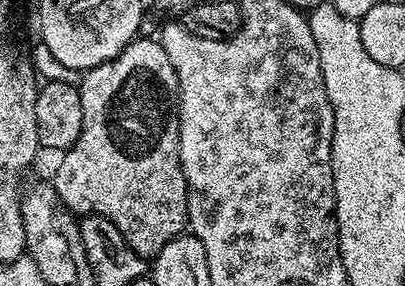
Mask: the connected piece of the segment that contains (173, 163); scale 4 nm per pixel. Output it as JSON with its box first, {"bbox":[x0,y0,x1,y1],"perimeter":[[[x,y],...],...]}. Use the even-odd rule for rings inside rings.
{"bbox":[51,36,189,260],"perimeter":[[[141,36],[130,42],[127,48],[123,48],[123,52],[119,52],[119,56],[84,71],[82,78],[85,78],[82,82],[79,82],[81,103],[83,104],[82,130],[73,146],[60,155],[61,163],[58,164],[57,171],[51,175],[53,187],[55,192],[59,192],[59,200],[63,200],[65,207],[73,211],[74,215],[98,214],[107,220],[111,220],[111,224],[115,224],[115,228],[119,228],[126,244],[140,258],[152,260],[157,257],[157,253],[161,251],[163,244],[167,244],[173,238],[186,233],[189,221],[189,185],[185,182],[183,168],[179,160],[179,120],[177,119],[177,77],[175,76],[175,68],[171,68],[171,60],[167,60],[167,52],[163,52],[160,41],[153,39],[152,42],[151,39]]]}

